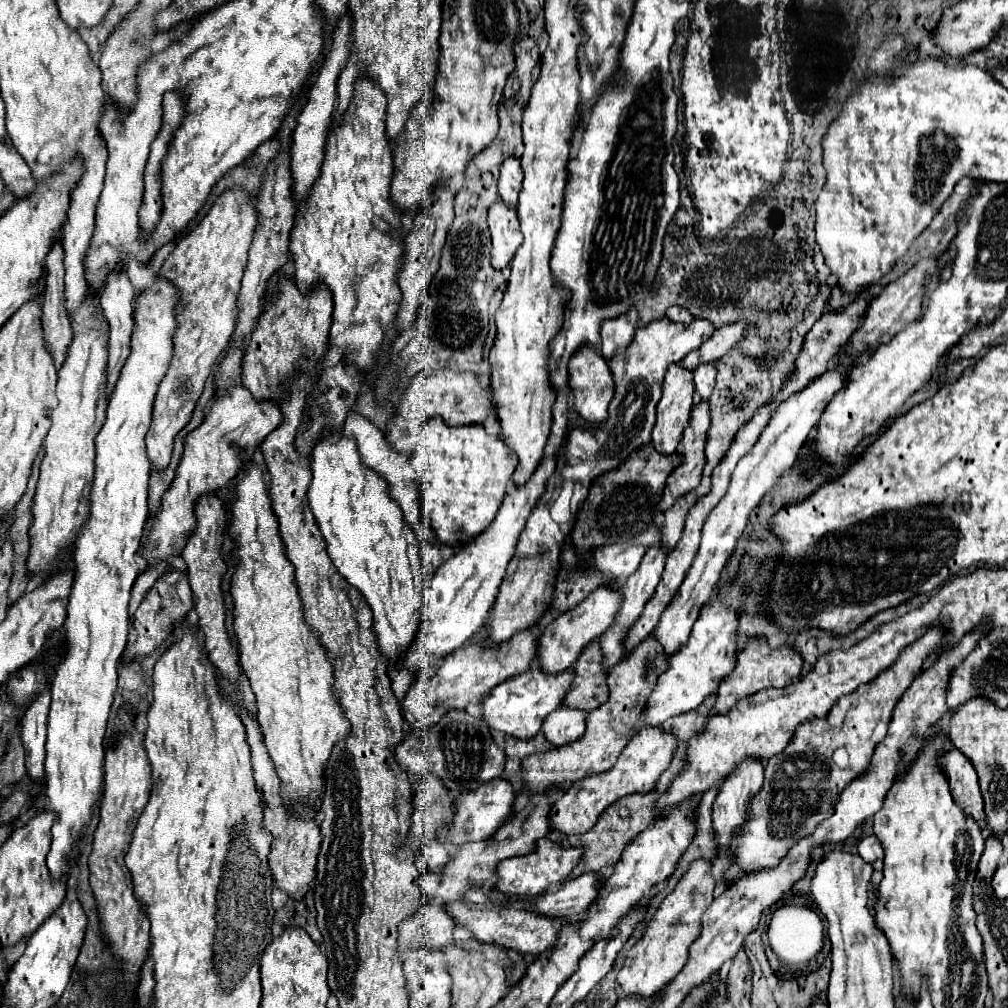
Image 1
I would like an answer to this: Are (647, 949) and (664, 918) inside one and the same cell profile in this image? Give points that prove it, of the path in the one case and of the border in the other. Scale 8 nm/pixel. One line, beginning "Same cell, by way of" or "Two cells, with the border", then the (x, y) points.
Same cell, by way of (659, 937)

